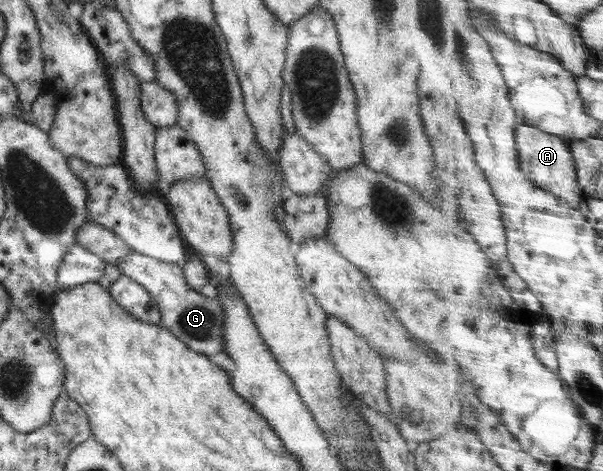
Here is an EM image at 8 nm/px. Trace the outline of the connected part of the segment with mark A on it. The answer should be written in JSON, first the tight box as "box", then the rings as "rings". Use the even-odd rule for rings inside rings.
{"box":[516,123,587,208],"rings":[[[521,123],[516,130],[522,171],[537,185],[545,190],[567,199],[573,206],[585,208],[587,199],[584,187],[578,181],[578,162],[570,147],[569,138],[549,134],[539,127]]]}

